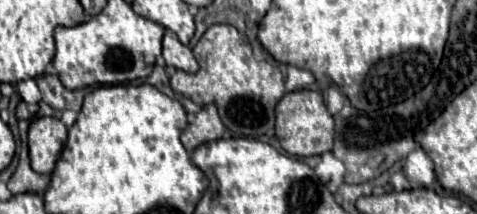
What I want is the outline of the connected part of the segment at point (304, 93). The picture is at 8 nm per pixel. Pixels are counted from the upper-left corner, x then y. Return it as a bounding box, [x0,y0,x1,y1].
[276,89,334,157]

